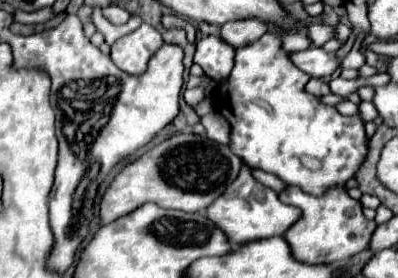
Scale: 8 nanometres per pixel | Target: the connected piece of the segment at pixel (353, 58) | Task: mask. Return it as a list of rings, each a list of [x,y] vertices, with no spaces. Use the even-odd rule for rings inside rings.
[[[365,32],[365,34],[361,34],[361,36],[359,36],[359,38],[355,40],[353,44],[353,48],[341,63],[342,68],[351,67],[351,68],[359,69],[361,66],[365,64],[366,62],[365,56],[362,53],[360,53],[358,50],[363,40],[365,40],[365,38],[369,36],[369,34],[371,34],[371,32]]]

